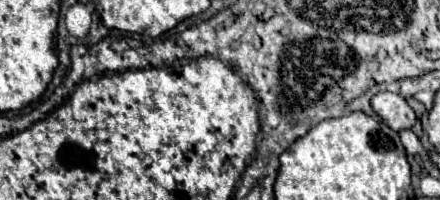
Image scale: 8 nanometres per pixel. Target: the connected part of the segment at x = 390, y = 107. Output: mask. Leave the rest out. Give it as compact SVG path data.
M378 92L378 94L374 94L370 104L372 104L372 110L380 116L380 120L396 132L400 132L404 128L412 128L416 122L414 110L398 94Z

